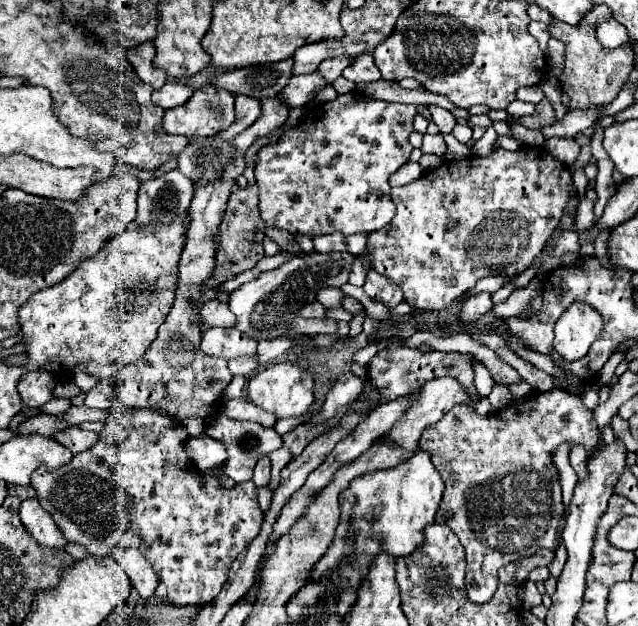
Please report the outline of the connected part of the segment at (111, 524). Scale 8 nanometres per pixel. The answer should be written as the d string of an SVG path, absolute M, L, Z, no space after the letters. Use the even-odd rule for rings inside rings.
M120 408L114 410L114 414L110 413L104 424L98 444L76 454L70 464L54 472L46 472L44 468L34 472L32 488L38 494L38 502L52 514L66 540L84 546L92 556L108 556L114 546L122 544L126 532L132 530L130 534L134 536L134 542L130 542L130 546L138 544L136 548L146 548L146 560L168 586L168 600L172 604L196 606L212 602L226 582L230 564L260 532L262 510L256 500L254 482L242 482L234 488L218 488L218 480L198 474L184 450L188 433L180 420L162 418L144 408ZM117 420L126 421L126 430L116 430Z

